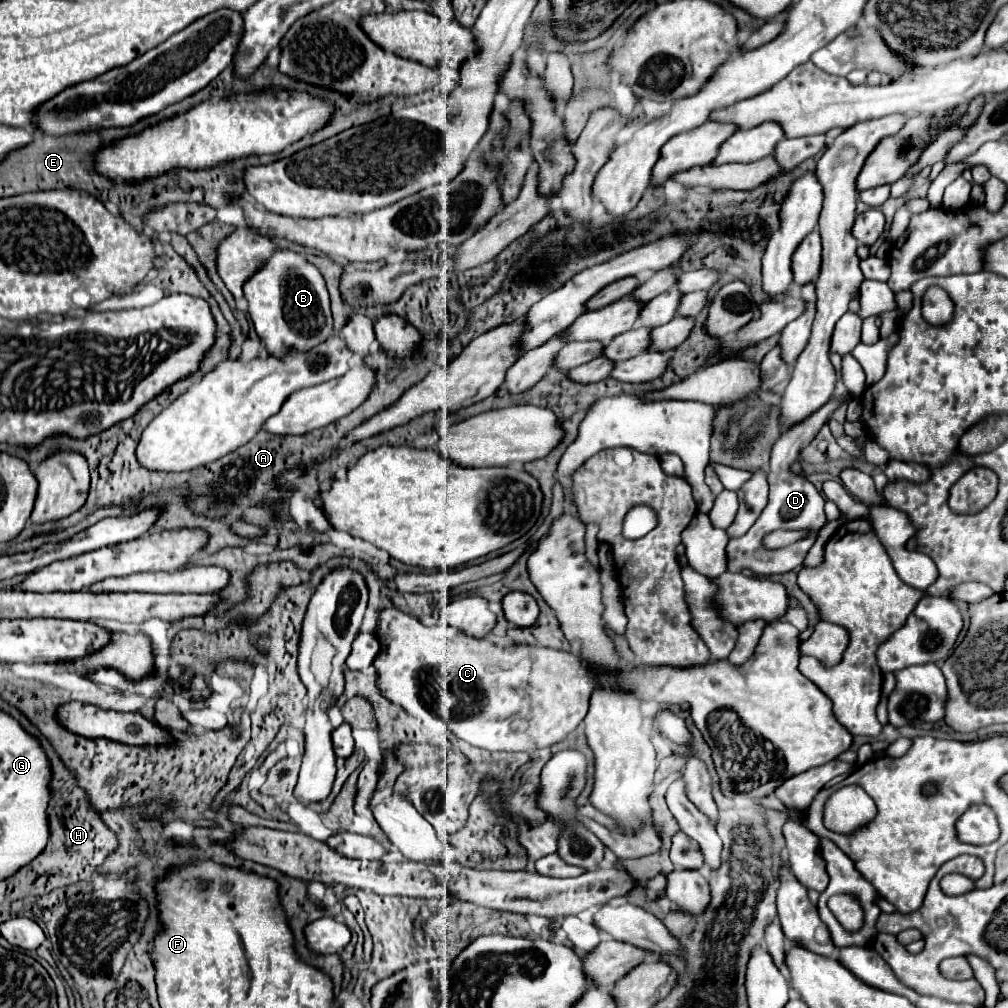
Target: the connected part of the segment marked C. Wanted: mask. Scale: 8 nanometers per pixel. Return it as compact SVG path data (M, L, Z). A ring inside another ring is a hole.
M400 610L380 612L380 626L376 632L378 636L382 636L382 652L374 660L374 668L378 672L376 686L380 694L392 704L402 706L408 714L412 714L412 700L418 698L418 702L426 710L436 710L436 714L446 722L454 736L490 752L530 752L558 744L584 720L592 690L602 680L608 680L606 676L584 668L582 660L576 654L536 646L502 648L486 638L468 636L466 632L460 632L446 622L424 626L418 618L408 616Z

